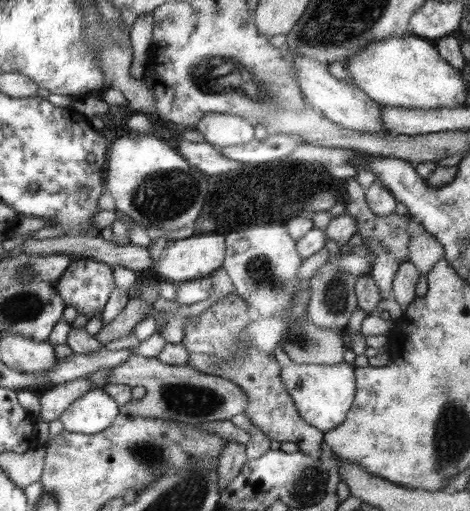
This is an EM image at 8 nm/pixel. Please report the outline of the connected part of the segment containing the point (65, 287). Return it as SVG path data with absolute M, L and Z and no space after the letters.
M81 256L76 257L54 284L54 291L65 306L75 307L90 320L102 313L115 287L113 268Z

